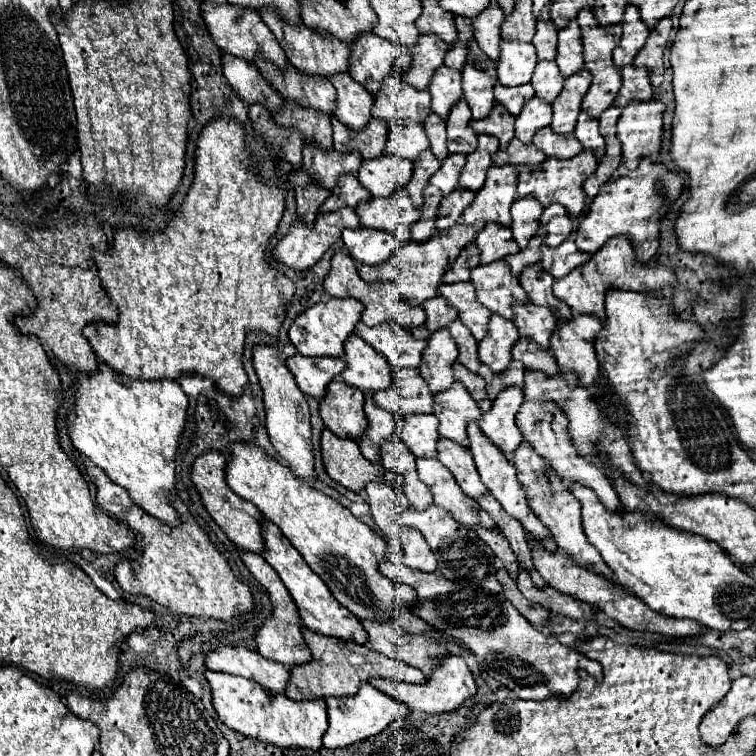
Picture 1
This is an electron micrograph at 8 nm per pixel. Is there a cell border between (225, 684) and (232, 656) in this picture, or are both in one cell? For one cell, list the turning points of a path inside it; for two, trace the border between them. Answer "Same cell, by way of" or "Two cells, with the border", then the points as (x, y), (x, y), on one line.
Two cells, with the border (207, 669), (246, 677), (271, 693), (284, 693)

